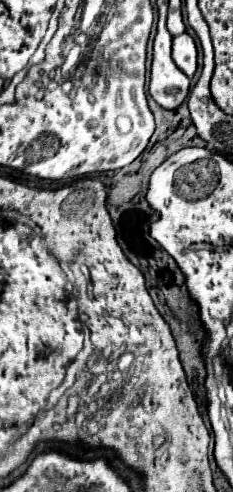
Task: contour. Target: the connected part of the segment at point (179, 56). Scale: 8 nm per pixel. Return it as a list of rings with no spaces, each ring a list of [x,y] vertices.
[[[180,34],[174,38],[172,44],[172,60],[176,66],[188,76],[194,78],[194,72],[198,68],[198,48],[190,34]]]

